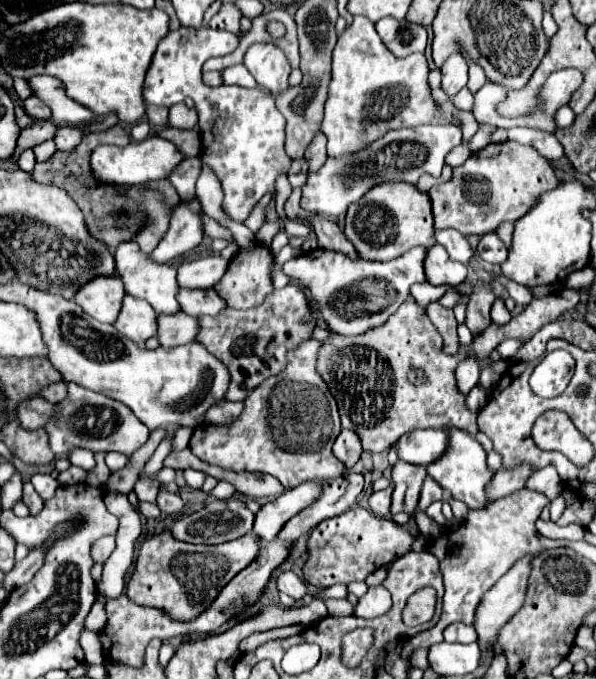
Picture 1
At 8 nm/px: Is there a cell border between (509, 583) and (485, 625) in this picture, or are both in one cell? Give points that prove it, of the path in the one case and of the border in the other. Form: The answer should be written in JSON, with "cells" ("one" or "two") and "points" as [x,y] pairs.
{"cells":"one","points":[[500,604]]}

